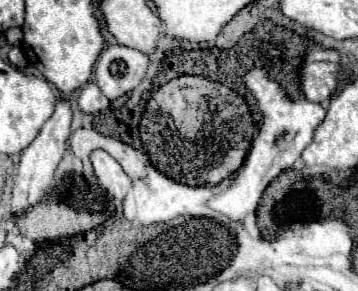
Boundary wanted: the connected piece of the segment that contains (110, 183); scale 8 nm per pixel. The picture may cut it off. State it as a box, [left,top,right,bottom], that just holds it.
[91,150,131,205]

